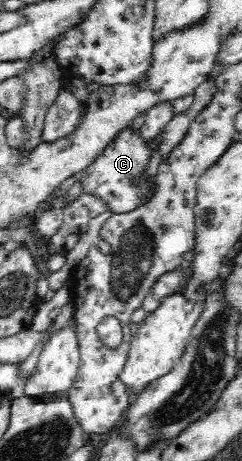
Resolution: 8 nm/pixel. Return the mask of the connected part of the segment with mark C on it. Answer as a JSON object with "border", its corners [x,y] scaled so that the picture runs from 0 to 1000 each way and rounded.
{"border":[[[529,271],[488,295],[426,323],[426,332],[339,373],[306,380],[339,397],[339,421],[380,421],[426,430],[455,460],[525,462],[562,447],[591,445],[616,427],[632,395],[599,390],[599,367],[620,351],[624,323],[574,293],[570,280]]]}

